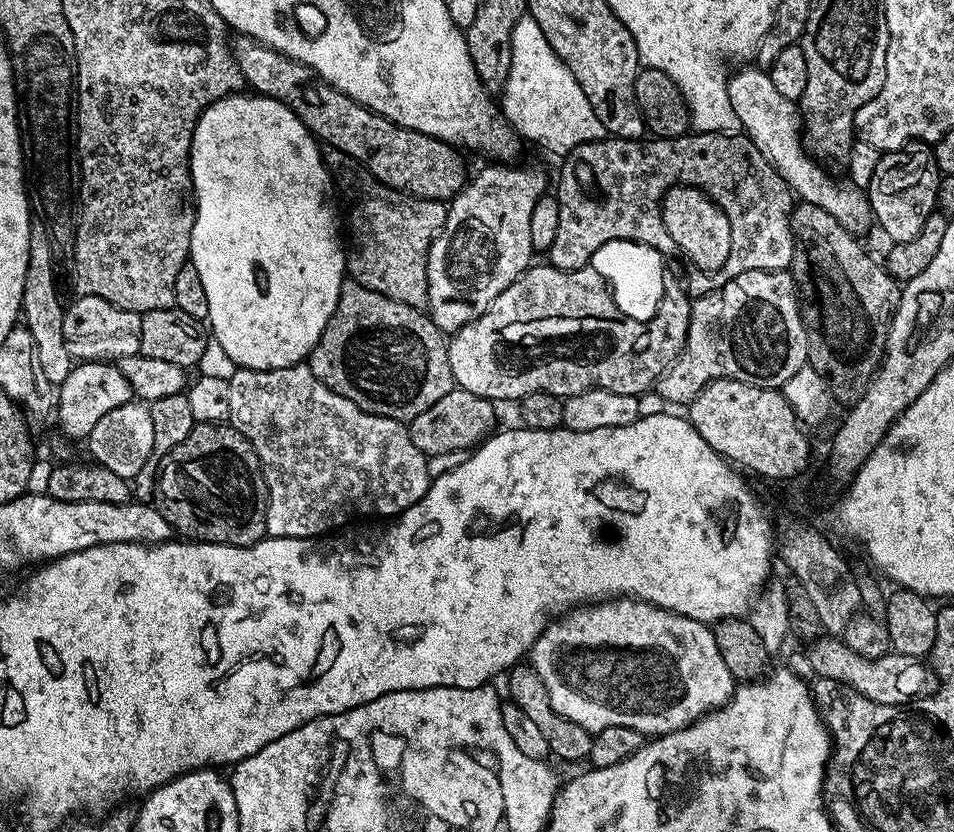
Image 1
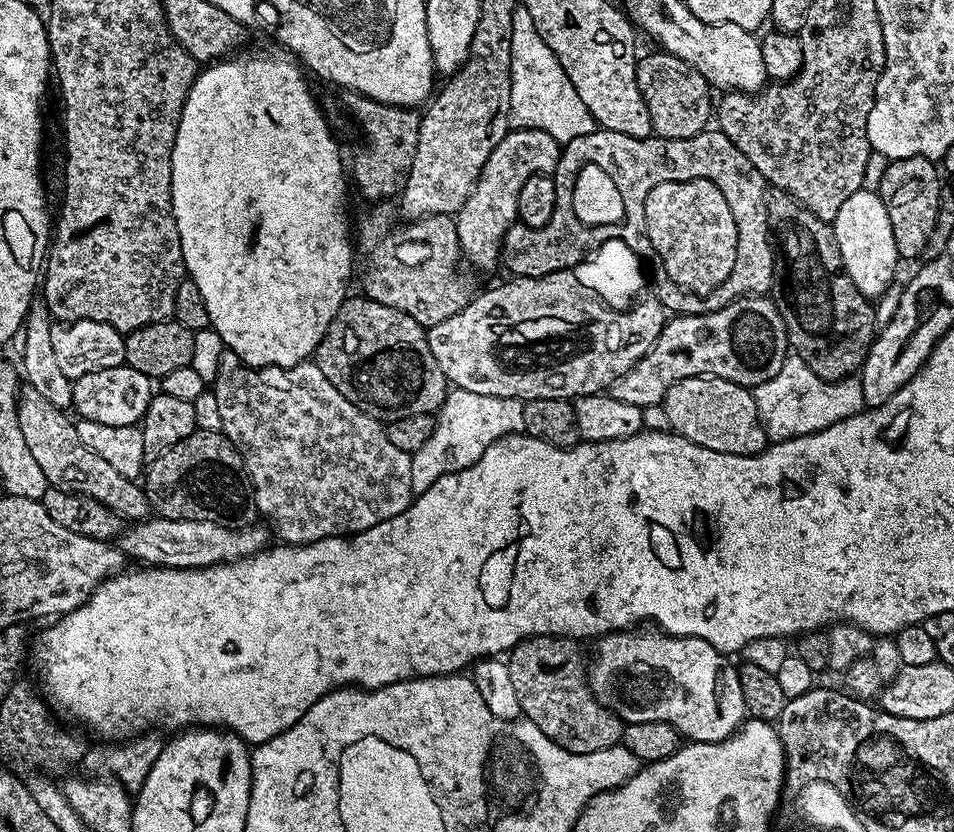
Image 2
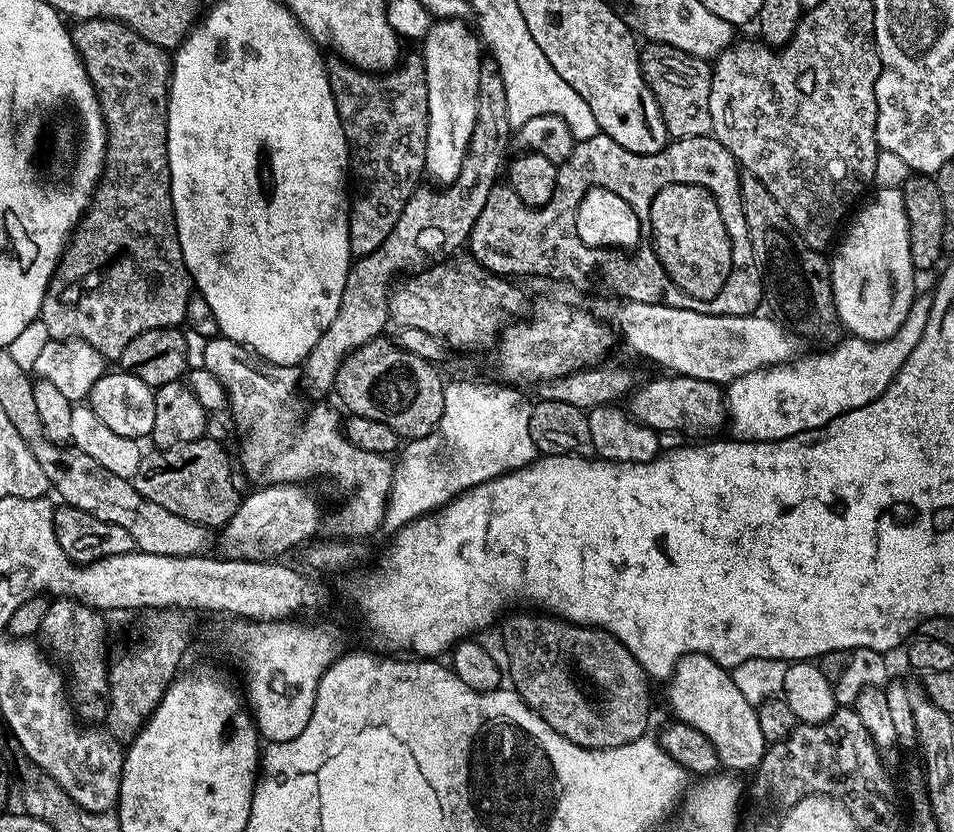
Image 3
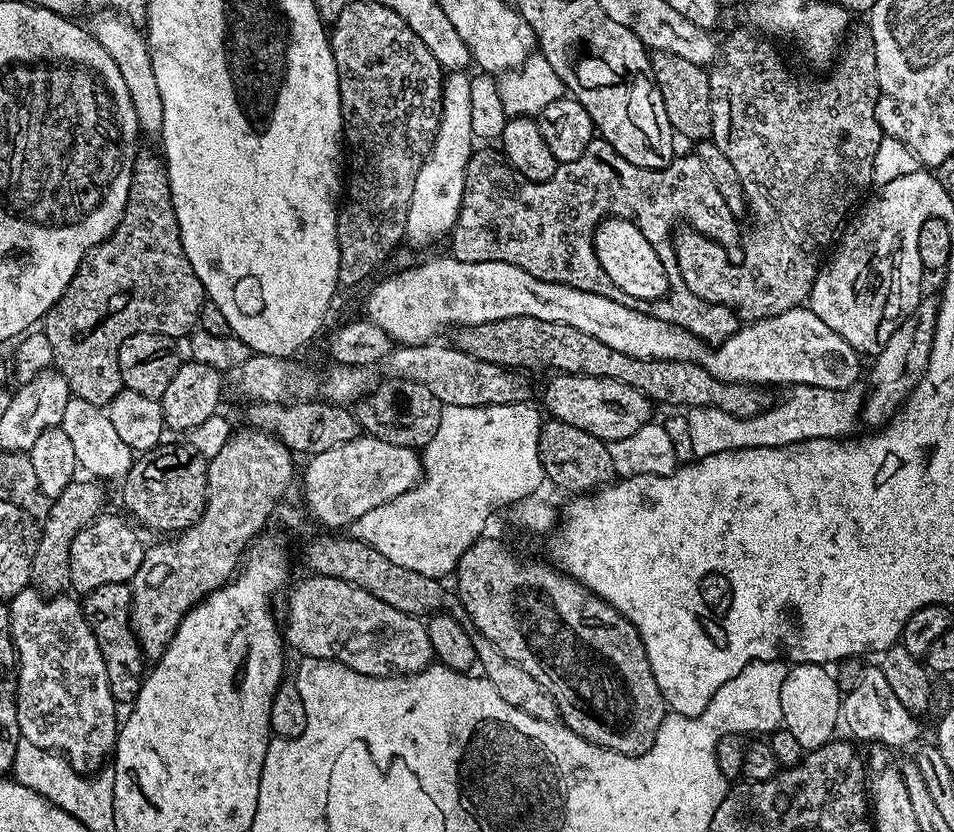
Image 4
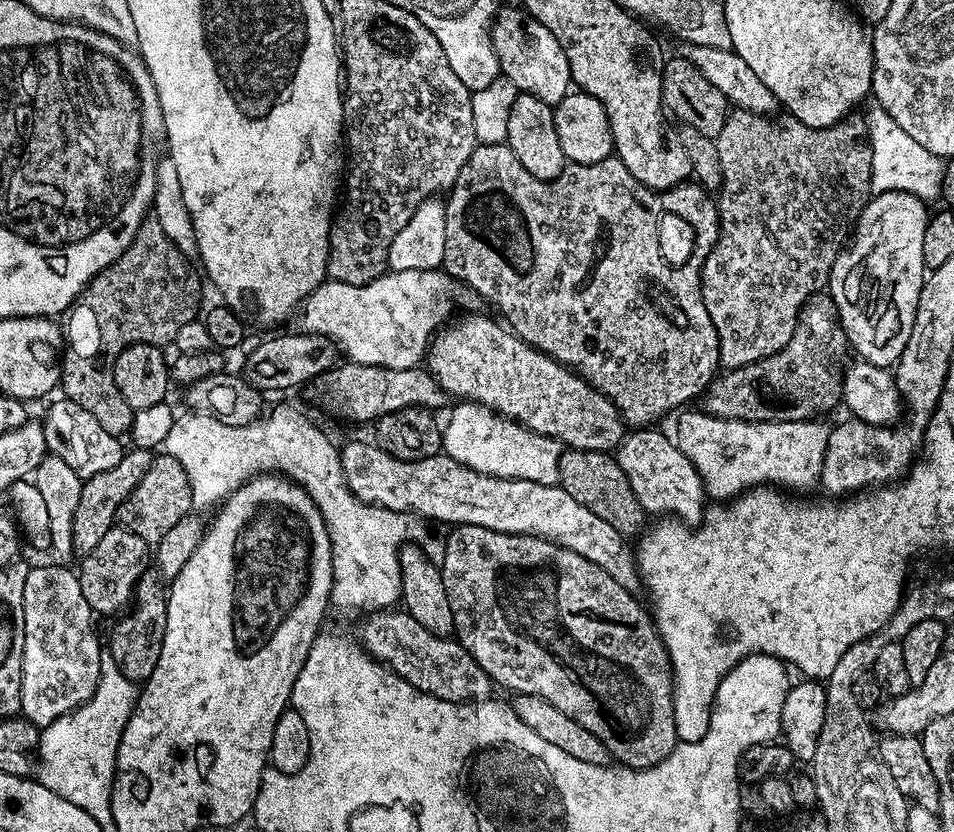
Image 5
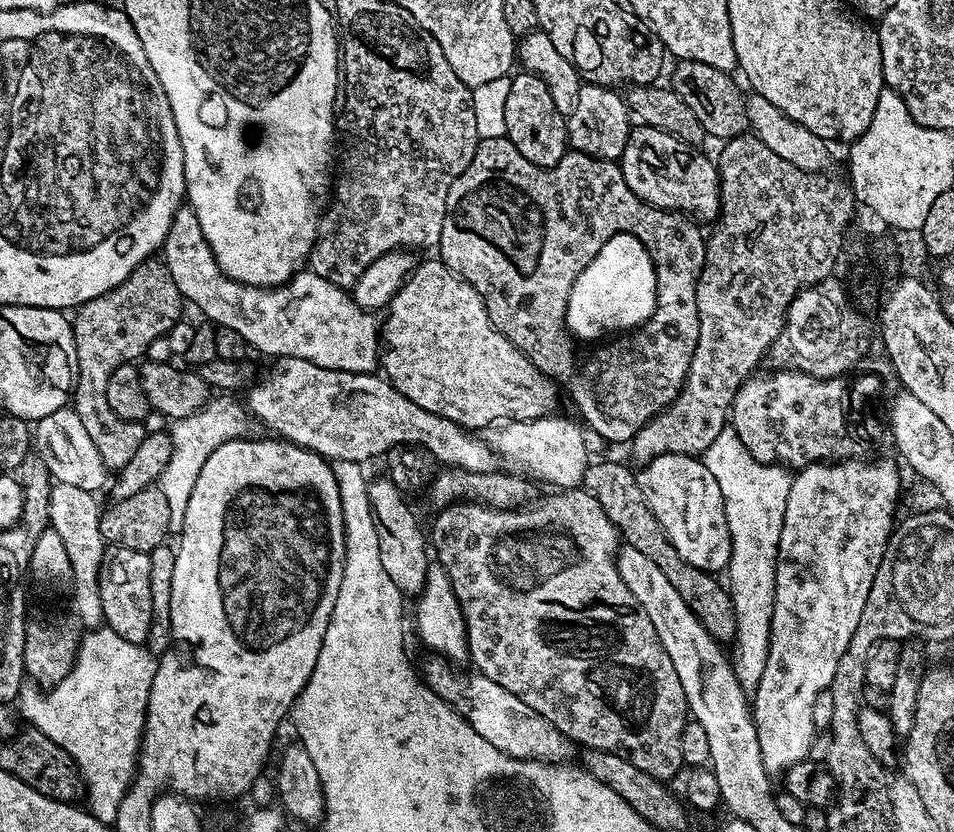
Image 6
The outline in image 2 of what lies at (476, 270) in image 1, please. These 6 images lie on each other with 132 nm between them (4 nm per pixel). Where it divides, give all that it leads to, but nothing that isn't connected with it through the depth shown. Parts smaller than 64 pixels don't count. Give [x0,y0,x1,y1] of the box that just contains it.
[454,128,561,272]

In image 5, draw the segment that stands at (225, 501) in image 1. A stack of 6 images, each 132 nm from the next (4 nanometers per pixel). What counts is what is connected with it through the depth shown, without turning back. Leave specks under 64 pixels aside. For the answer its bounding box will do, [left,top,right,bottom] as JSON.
[118,454,192,546]

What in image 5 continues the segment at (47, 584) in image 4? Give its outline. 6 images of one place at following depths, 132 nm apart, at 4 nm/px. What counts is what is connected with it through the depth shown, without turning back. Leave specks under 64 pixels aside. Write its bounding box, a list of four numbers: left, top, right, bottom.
[73,447,153,557]

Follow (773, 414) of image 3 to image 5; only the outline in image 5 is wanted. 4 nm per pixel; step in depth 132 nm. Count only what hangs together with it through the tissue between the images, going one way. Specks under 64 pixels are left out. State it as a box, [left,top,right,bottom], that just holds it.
[674,410,830,501]

